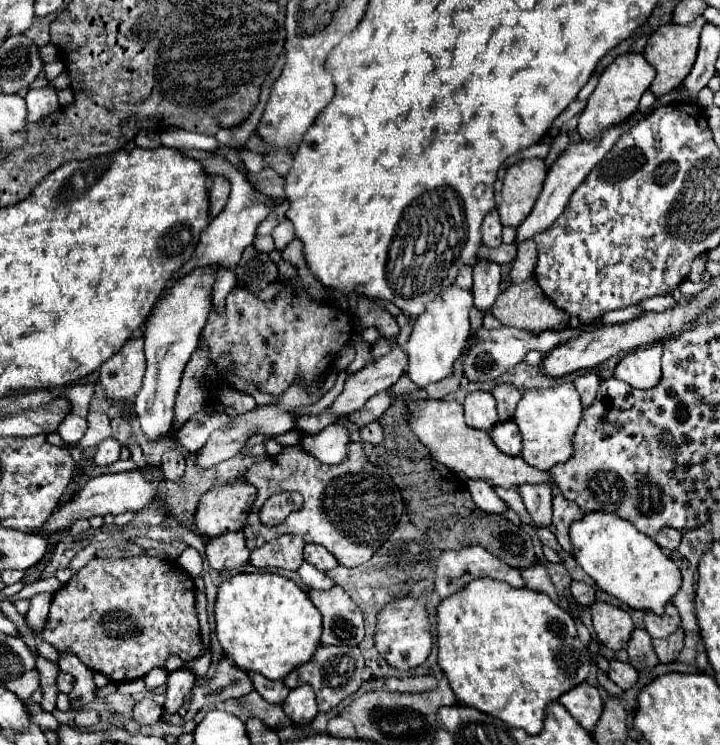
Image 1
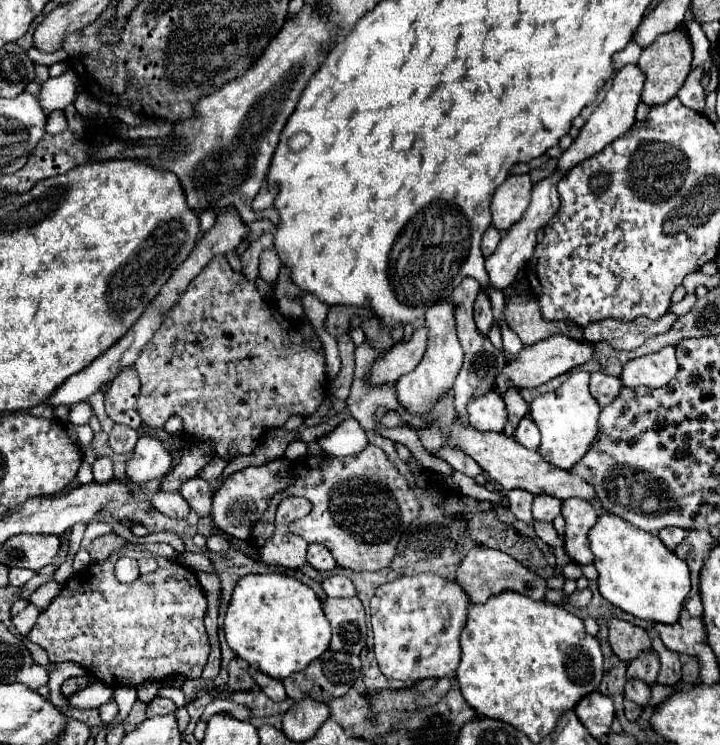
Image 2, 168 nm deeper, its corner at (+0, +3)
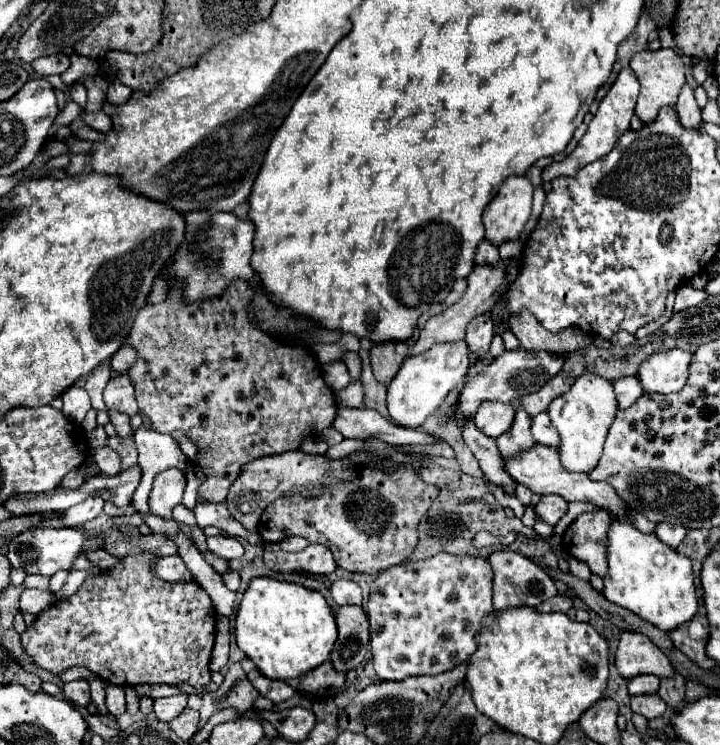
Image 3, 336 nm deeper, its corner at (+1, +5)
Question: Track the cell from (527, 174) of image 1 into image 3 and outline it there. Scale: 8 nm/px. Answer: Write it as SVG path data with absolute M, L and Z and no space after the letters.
M509 177L499 193L485 207L483 223L487 241L497 247L505 241L519 239L525 223L531 217L533 185L527 177Z

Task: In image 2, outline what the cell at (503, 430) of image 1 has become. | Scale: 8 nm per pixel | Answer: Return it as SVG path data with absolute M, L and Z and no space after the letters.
M524 417L520 421L520 425L516 427L516 433L514 433L514 441L528 447L528 449L538 449L540 445L540 433L536 429L536 425L532 423L530 417Z

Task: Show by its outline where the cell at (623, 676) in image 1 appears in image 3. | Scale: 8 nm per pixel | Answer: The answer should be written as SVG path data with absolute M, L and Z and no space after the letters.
M639 695L631 697L631 709L633 713L641 713L645 719L655 719L665 713L667 705L659 699L659 695Z

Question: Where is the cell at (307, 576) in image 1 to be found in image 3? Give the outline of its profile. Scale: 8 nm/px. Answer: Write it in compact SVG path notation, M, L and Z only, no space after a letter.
M337 579L331 585L331 595L337 605L361 605L361 589L353 581Z

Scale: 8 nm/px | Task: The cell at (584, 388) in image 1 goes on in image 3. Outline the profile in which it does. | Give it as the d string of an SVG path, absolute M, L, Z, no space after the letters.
M625 377L625 379L617 379L613 383L615 393L617 393L617 401L619 401L619 409L627 409L635 403L635 399L639 399L639 395L645 395L643 385L639 383L637 377Z

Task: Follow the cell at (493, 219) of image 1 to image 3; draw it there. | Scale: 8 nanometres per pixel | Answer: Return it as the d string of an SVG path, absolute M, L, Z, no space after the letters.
M487 239L481 241L479 247L477 247L477 253L475 253L475 265L491 265L491 267L495 267L499 261L501 261L501 257L499 257L497 247L491 245Z

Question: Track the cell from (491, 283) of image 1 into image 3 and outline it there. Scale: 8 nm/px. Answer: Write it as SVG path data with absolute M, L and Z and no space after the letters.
M481 315L479 319L473 319L469 325L467 325L467 335L465 335L465 341L469 345L469 351L479 359L483 361L487 355L489 355L489 345L491 345L491 339L493 339L493 323L489 319L489 315Z

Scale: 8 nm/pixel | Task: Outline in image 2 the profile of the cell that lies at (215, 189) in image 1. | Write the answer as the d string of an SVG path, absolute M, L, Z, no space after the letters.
M206 209L206 211L200 211L200 235L204 235L212 225L214 225L214 219L216 219L216 213Z

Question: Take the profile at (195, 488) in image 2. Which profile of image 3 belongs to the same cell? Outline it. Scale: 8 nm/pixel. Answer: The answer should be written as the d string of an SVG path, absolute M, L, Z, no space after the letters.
M199 501L195 505L195 517L197 517L197 525L201 529L207 525L215 525L231 537L243 537L251 545L263 545L263 539L259 539L259 531L247 531L241 523L235 523L235 519L231 519L231 513L227 511L225 503Z

